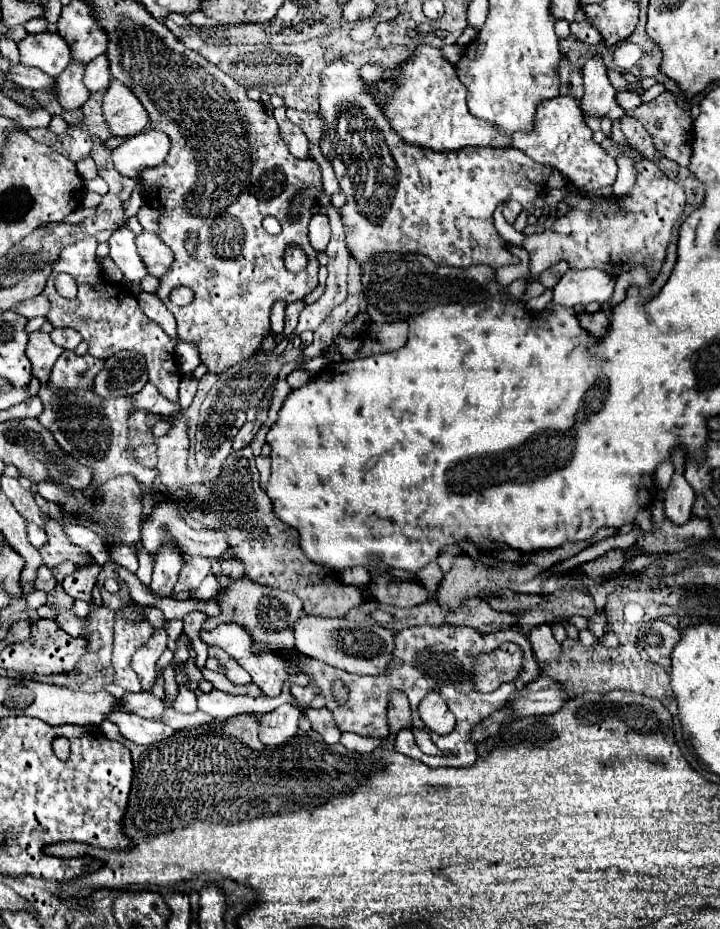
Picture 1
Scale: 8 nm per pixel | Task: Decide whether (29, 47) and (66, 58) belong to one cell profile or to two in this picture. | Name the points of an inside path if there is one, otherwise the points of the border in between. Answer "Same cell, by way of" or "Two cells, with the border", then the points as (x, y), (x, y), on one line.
Same cell, by way of (32, 51), (60, 49)

